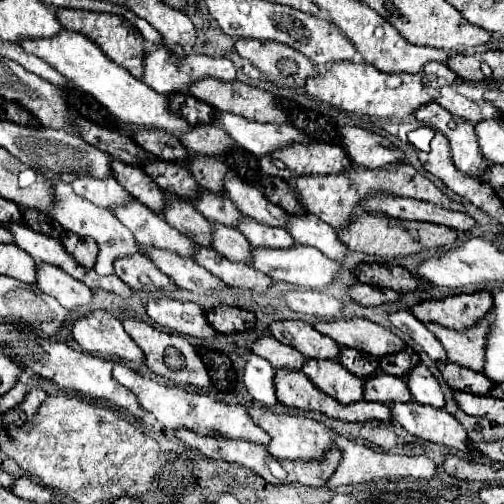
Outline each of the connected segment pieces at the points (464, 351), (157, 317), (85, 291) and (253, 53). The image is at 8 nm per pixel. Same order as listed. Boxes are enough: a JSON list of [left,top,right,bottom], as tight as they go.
[[426,318,488,372],[144,298,214,338],[36,264,92,310],[234,38,318,86]]

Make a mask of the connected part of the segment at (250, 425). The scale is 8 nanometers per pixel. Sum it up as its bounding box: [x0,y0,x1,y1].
[112,362,270,446]

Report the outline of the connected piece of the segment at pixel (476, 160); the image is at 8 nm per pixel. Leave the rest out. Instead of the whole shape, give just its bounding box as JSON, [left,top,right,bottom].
[414,102,490,176]

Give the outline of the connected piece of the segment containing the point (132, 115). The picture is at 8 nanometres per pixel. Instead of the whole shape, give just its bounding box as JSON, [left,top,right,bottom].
[18,30,190,136]

